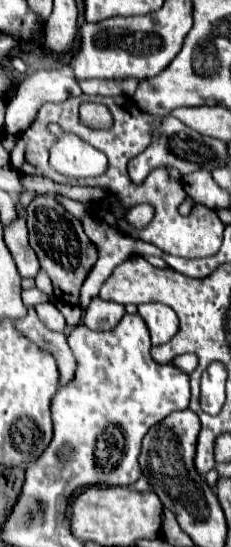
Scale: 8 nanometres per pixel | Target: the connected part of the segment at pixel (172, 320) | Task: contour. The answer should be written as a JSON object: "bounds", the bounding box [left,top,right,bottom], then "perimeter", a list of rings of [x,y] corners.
{"bounds":[137,303,178,346],"perimeter":[[[160,303],[141,304],[137,312],[148,326],[152,346],[168,342],[178,332],[178,316],[169,307]]]}

